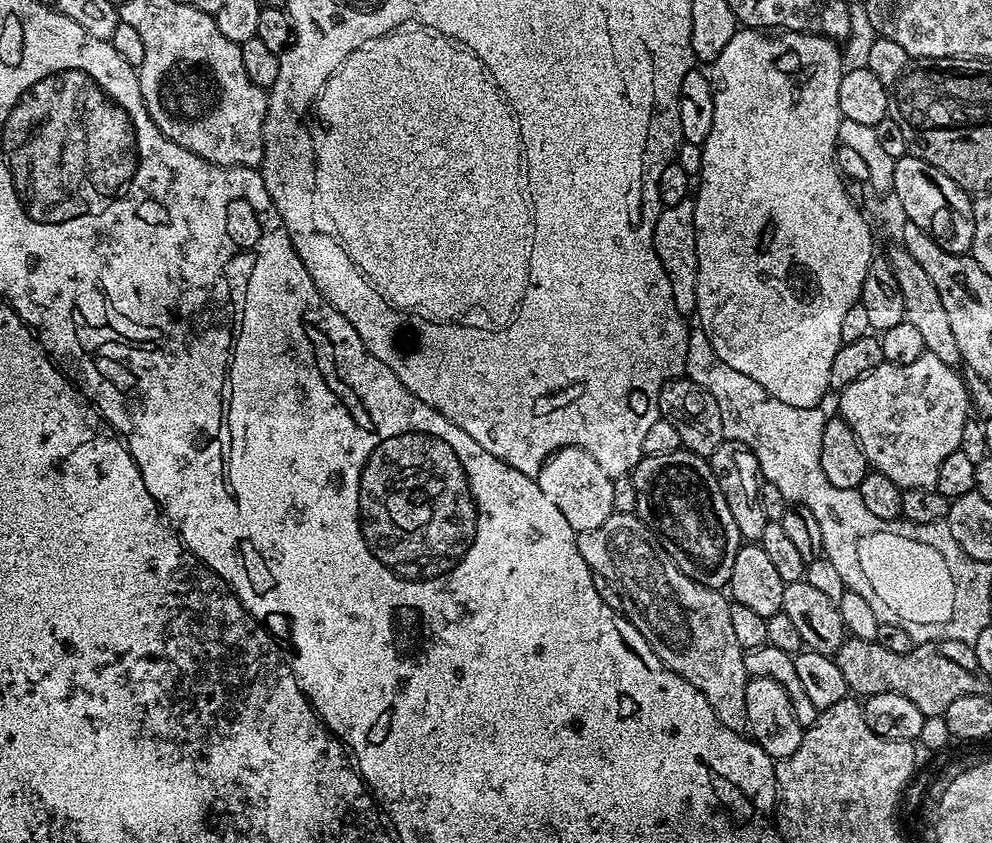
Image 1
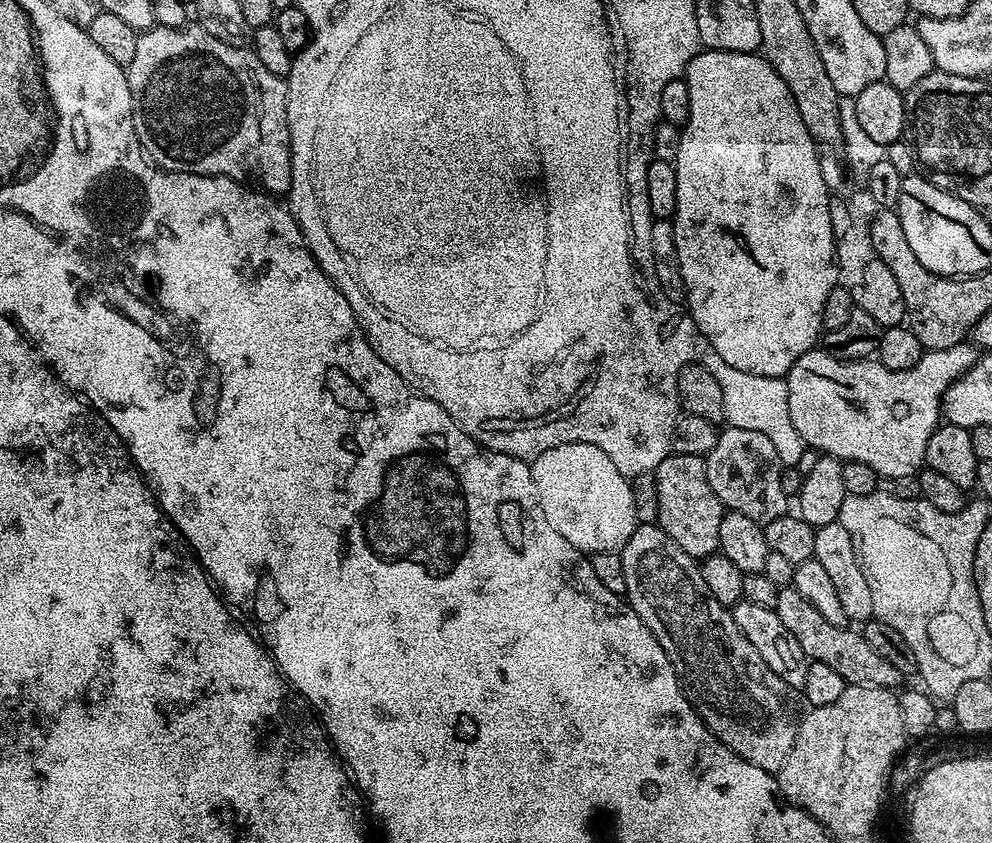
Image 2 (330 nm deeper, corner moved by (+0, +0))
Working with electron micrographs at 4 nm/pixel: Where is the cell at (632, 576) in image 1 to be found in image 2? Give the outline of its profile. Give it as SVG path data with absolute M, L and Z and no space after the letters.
M641 524L633 533L630 534L629 540L624 548L619 551L622 558L622 574L626 574L626 599L632 605L632 609L638 614L638 618L642 618L642 622L654 634L654 638L658 638L658 642L662 646L662 650L666 650L666 658L670 658L670 662L676 671L676 677L680 679L680 687L684 689L684 694L688 701L691 702L697 714L707 724L711 732L716 733L716 737L723 742L729 750L736 756L741 756L746 762L750 762L754 766L758 766L762 770L773 774L779 773L780 767L786 762L786 758L790 754L790 750L796 741L796 729L798 727L797 717L792 717L792 712L788 709L788 696L786 685L780 681L778 674L774 674L774 670L770 670L770 666L766 666L766 662L762 662L758 650L754 650L754 646L750 646L750 642L746 642L746 634L742 634L742 630L738 630L738 626L734 622L731 611L722 606L722 602L718 602L718 598L714 598L714 594L710 594L710 590L706 590L706 582L702 582L702 574L700 573L700 565L691 556L687 556L677 544L664 533L663 528L653 524Z

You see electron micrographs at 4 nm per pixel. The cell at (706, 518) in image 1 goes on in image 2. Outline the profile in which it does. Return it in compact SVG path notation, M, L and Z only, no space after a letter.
M670 454L658 465L654 475L657 484L659 527L663 528L664 533L687 556L711 556L720 546L718 530L722 526L726 509L718 494L710 490L704 457Z

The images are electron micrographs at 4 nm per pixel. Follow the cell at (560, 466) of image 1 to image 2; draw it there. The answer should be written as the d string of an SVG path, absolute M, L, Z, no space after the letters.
M564 443L531 461L531 477L546 522L580 552L617 552L638 527L631 481L590 443Z

